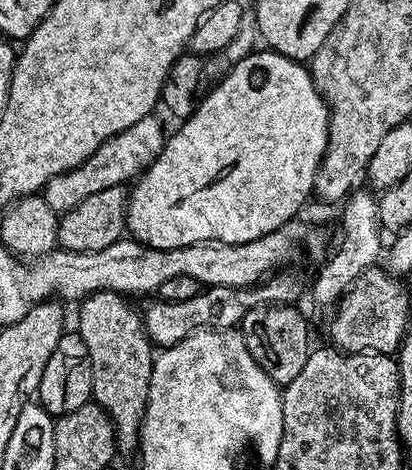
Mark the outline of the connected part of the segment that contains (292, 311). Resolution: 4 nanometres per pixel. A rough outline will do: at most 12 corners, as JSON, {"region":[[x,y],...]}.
{"region":[[259,304],[238,330],[281,386],[302,374],[308,320],[296,304]]}

